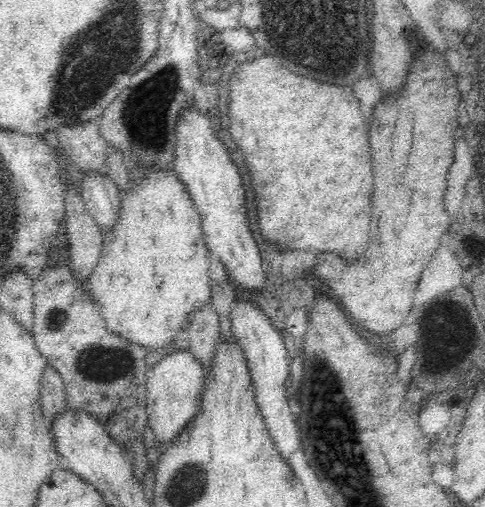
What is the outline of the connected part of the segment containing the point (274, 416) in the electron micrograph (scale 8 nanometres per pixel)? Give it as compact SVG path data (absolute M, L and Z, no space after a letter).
M237 299L231 307L231 334L235 342L241 346L241 352L245 356L251 386L255 393L257 410L263 416L263 422L271 434L271 440L275 442L283 462L290 467L290 457L293 452L302 449L300 447L299 422L291 414L289 401L286 394L289 376L290 356L287 354L283 336L275 327L265 313L259 309L257 304L249 299Z

